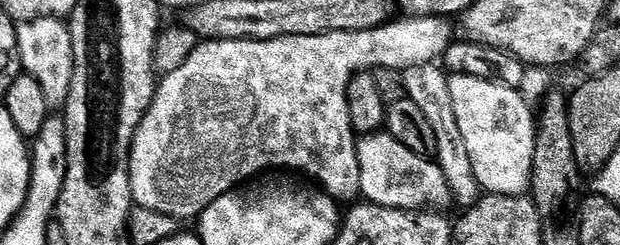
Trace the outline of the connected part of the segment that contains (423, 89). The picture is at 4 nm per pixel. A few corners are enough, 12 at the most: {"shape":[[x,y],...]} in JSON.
{"shape":[[436,64],[402,70],[422,109],[450,194],[468,209],[481,188]]}

